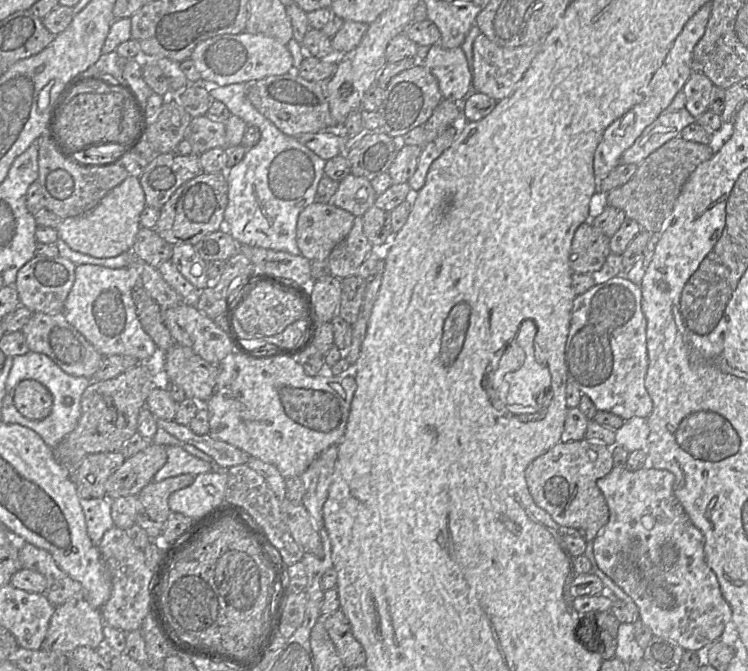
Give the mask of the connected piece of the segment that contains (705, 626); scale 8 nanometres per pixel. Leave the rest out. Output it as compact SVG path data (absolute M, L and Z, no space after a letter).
M614 466L611 472L597 481L597 486L604 495L609 508L609 521L593 541L593 552L598 567L624 590L638 607L639 620L650 628L653 635L672 640L684 650L698 651L711 645L723 633L732 618L732 610L722 596L718 579L708 566L705 558L705 539L702 532L691 522L684 508L674 494L675 476L668 470L645 467L637 471L628 471L625 467Z

